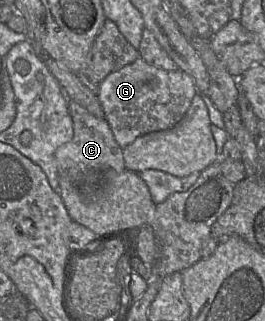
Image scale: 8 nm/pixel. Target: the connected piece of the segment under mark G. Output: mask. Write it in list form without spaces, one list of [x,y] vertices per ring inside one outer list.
[[[140,56],[134,62],[111,72],[95,89],[104,111],[104,119],[108,122],[114,138],[121,148],[125,148],[139,136],[174,127],[186,114],[193,97],[199,93],[193,78],[186,72],[180,69],[163,70],[147,63]]]

